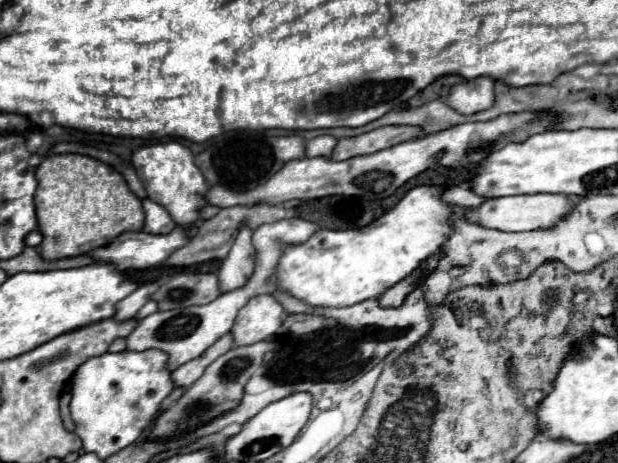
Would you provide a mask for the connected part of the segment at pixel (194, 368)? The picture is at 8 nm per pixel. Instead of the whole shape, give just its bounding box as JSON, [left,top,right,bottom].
[171,334,233,388]

